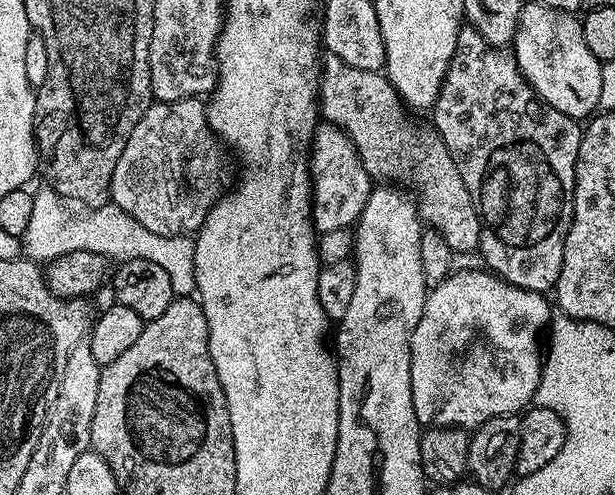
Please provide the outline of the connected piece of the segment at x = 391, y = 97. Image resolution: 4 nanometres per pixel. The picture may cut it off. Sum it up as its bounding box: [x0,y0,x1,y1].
[318,55,482,254]

